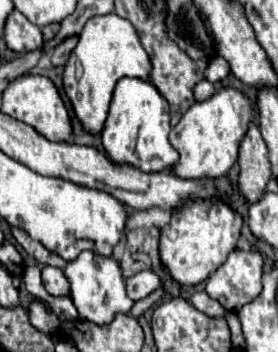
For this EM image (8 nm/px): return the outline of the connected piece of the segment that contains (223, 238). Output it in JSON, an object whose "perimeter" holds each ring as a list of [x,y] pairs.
{"perimeter":[[[218,198],[188,202],[176,210],[164,230],[160,230],[160,260],[168,268],[172,280],[184,286],[196,286],[224,264],[224,258],[236,248],[240,230],[240,214]]]}

